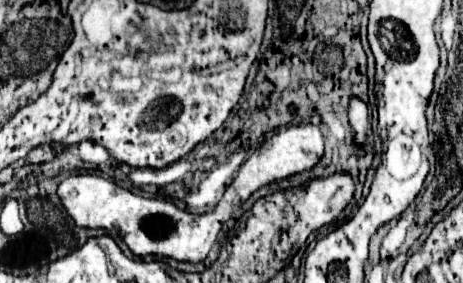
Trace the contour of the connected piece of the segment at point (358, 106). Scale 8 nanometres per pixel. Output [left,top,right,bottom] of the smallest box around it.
[348,96,368,148]

